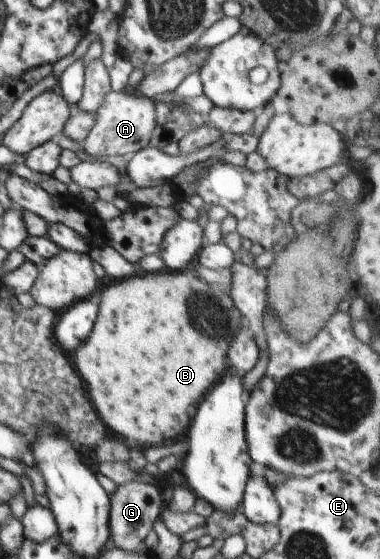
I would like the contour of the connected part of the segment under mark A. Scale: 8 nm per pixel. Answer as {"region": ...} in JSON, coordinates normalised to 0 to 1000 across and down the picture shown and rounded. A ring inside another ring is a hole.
{"region":[[[289,165],[247,206],[247,225],[216,258],[221,270],[247,283],[350,277],[368,267],[392,261],[392,250],[413,225],[408,184],[387,174],[347,174],[326,165]]]}

